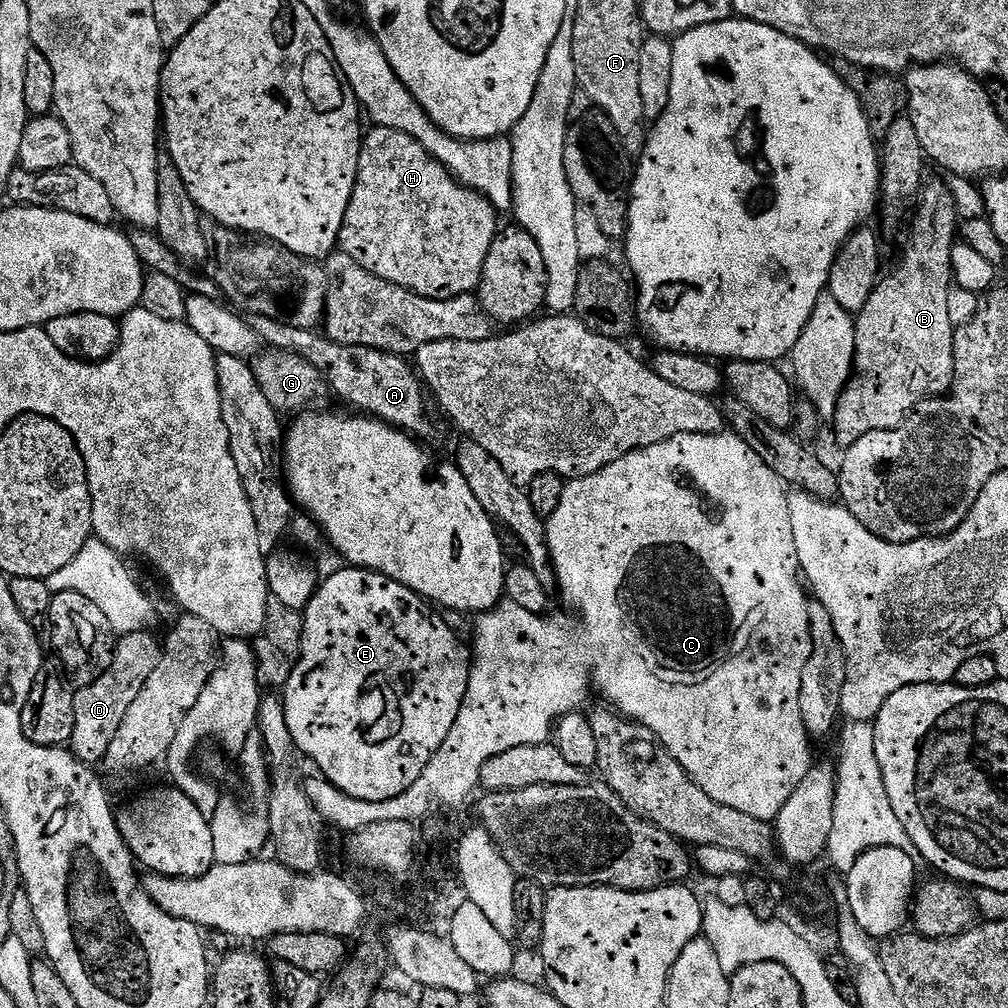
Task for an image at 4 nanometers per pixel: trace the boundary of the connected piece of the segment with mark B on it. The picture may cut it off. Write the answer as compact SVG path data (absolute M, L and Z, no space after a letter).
M943 179L932 180L929 184L927 181L923 185L911 220L912 229L908 232L908 241L904 244L904 253L896 269L877 283L870 302L855 317L854 375L838 398L836 413L830 421L830 428L836 431L836 440L844 450L854 446L858 438L866 438L866 434L874 434L878 430L894 430L911 412L915 412L918 405L926 400L943 397L952 390L957 325L950 318L950 298L954 287L952 250L958 243L958 219L954 197Z

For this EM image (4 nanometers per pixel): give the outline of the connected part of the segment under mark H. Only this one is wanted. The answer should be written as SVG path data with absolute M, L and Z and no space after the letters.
M377 127L371 131L360 145L358 174L350 206L346 206L346 218L342 218L339 251L350 254L370 274L409 288L419 296L449 300L475 293L480 286L486 254L490 254L490 246L498 235L495 206L451 176L410 134Z

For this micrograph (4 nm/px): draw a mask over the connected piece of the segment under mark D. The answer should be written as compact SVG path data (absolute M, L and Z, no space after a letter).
M146 631L119 637L116 641L116 653L106 674L102 674L102 678L98 678L93 684L83 685L75 693L74 734L70 751L83 764L96 766L99 760L101 763L107 757L110 742L114 742L114 734L118 734L122 718L126 718L126 710L130 710L142 686L146 686L146 678L154 674L160 661L162 644L152 635L151 631Z

